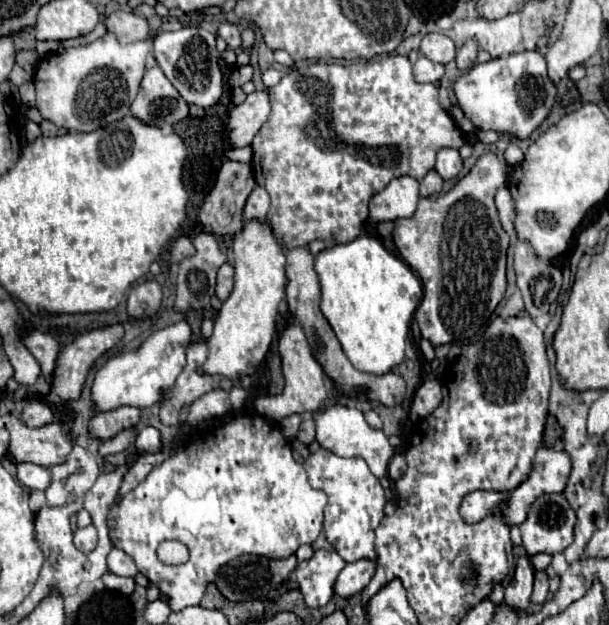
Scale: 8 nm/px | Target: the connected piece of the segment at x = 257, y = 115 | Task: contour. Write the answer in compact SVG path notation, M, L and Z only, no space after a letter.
M268 91L250 93L244 103L236 105L228 115L228 141L232 147L248 147L260 125L268 119L270 101Z

